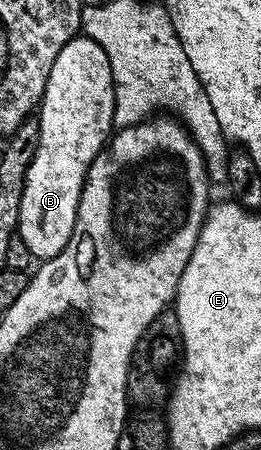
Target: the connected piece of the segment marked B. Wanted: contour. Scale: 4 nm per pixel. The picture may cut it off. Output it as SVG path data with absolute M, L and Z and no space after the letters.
M77 36L69 40L65 48L61 48L61 52L57 52L57 60L53 60L43 101L37 111L37 152L33 152L33 164L29 164L29 172L25 176L25 193L21 196L21 220L17 232L21 240L25 240L32 259L46 260L57 256L73 236L73 224L77 220L83 182L87 179L93 160L103 151L113 133L114 90L115 82L110 70L109 56L97 41L86 36Z

